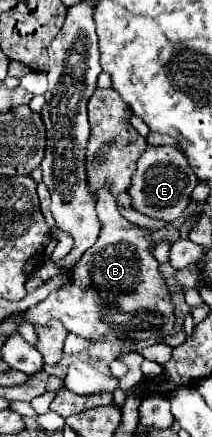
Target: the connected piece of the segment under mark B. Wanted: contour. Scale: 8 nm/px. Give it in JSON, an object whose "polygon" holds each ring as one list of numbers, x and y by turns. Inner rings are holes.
{"polygon":[[106,188,100,190,100,196,96,200,96,212,102,224,100,236,96,244,88,248,82,260,74,266,72,280,62,288,54,290,46,300,24,310,20,318,32,324,34,328,44,326,50,320,60,320,68,332,82,336,86,340,104,340,106,336,112,336,112,334,118,334,122,338,134,338,134,340,160,340,174,334,174,322,176,322,174,302,172,302,172,294,168,290,166,278,160,272,160,262,152,256,152,244,154,244,152,232,136,224,130,224,124,216,120,216,116,202]]}

